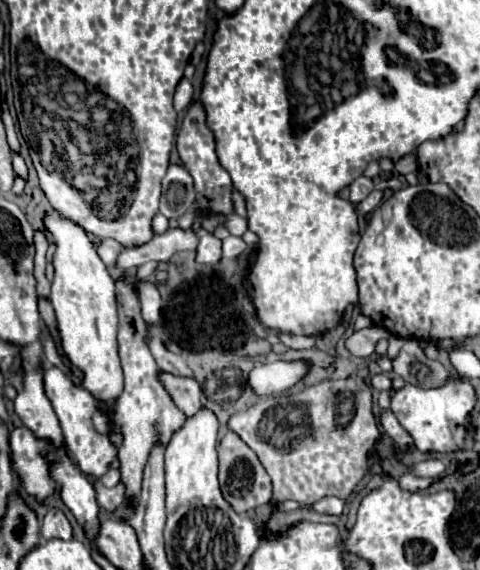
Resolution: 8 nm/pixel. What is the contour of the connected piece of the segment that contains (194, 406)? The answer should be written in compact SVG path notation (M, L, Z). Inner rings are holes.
M163 372L161 382L185 416L193 416L197 410L201 410L201 386L195 378L177 378Z

